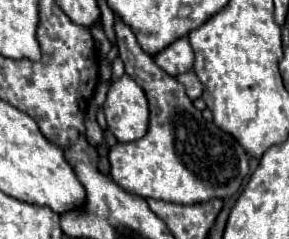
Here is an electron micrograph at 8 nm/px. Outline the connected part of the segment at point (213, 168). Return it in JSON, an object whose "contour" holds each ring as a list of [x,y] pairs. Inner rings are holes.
{"contour":[[[115,20],[115,34],[117,34],[117,48],[119,56],[125,62],[125,72],[143,88],[147,100],[149,100],[149,130],[143,138],[135,142],[117,142],[109,148],[109,172],[113,180],[123,186],[127,192],[137,194],[141,198],[157,198],[165,202],[175,204],[197,204],[207,202],[211,198],[227,198],[233,196],[239,188],[243,178],[249,172],[249,158],[247,152],[241,148],[241,144],[221,128],[217,128],[213,122],[207,122],[201,112],[193,106],[189,96],[185,94],[183,84],[179,84],[173,76],[165,74],[155,60],[137,46],[135,34],[125,26],[121,20]]]}

